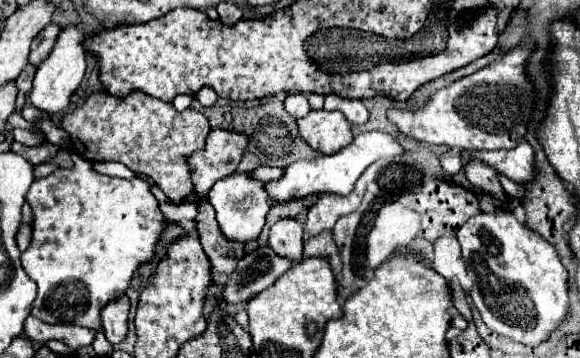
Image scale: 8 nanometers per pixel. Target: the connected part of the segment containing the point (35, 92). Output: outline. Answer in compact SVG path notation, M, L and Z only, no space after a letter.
M68 24L58 34L52 52L38 66L38 72L34 76L34 88L30 92L30 100L36 108L40 108L48 114L56 114L56 112L60 112L68 106L72 92L80 86L80 82L84 78L84 72L86 72L86 46L84 46L84 40L86 40L86 34L82 34L76 24Z

